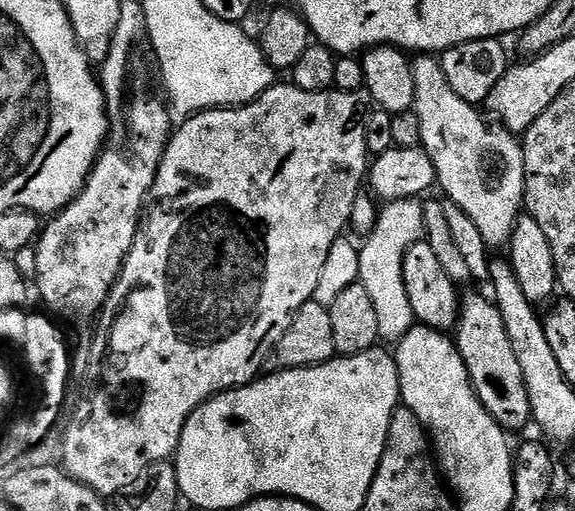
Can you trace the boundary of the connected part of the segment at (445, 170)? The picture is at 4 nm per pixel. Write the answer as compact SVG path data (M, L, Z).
M418 56L413 59L413 64L412 80L416 80L413 111L420 120L421 149L425 150L432 160L437 185L442 185L443 192L447 194L445 197L455 202L472 219L472 224L480 228L480 236L484 236L484 240L491 248L505 247L510 241L512 228L519 214L523 213L526 197L524 152L521 141L505 126L493 121L486 122L487 115L476 108L475 103L460 100L460 96L452 92L452 84L448 84L448 76L444 76L444 68L437 57Z

